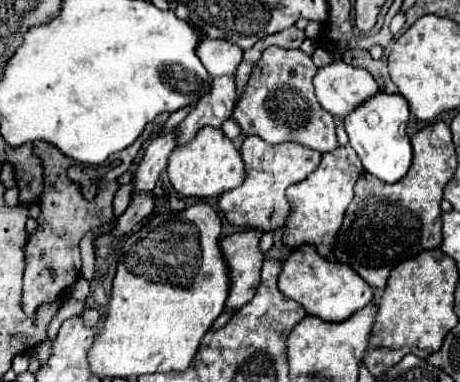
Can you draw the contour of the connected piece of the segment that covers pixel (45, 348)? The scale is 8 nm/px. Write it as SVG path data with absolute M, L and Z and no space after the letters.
M44 340L44 342L40 342L40 344L36 346L34 352L36 352L40 364L44 364L44 362L50 358L50 354L52 354L52 346L54 346L54 340Z

